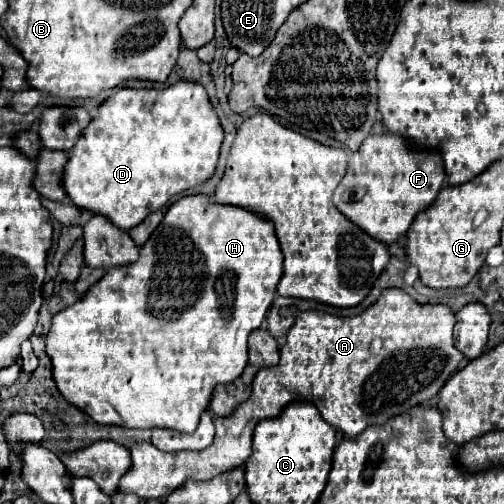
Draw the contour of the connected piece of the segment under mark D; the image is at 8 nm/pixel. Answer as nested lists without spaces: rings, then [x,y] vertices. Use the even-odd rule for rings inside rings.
[[[178,81],[176,85],[170,85],[168,89],[162,89],[162,91],[156,91],[156,89],[120,89],[116,91],[110,99],[106,99],[102,105],[100,105],[100,113],[98,117],[94,117],[90,121],[90,125],[84,129],[84,133],[80,135],[80,139],[76,141],[76,145],[70,149],[68,153],[68,163],[64,165],[64,173],[62,173],[62,187],[68,195],[68,199],[78,207],[78,209],[86,209],[90,213],[98,213],[98,215],[104,215],[108,221],[112,221],[118,229],[122,231],[130,231],[132,227],[140,225],[152,211],[158,211],[162,209],[168,199],[172,195],[178,195],[190,187],[196,187],[200,183],[204,183],[206,179],[210,179],[214,175],[214,169],[216,169],[216,163],[218,163],[218,155],[220,155],[220,145],[222,145],[222,139],[224,139],[224,131],[220,127],[220,119],[214,111],[214,107],[210,105],[210,99],[206,95],[206,89],[202,85],[192,85],[190,81]]]

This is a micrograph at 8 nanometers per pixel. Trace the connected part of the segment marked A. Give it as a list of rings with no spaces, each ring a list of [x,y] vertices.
[[[384,289],[380,299],[356,317],[336,317],[322,311],[304,311],[286,335],[286,345],[280,349],[280,363],[272,369],[256,373],[252,383],[252,395],[236,407],[228,417],[212,415],[216,425],[214,443],[204,451],[180,451],[160,453],[152,443],[140,441],[130,449],[130,467],[120,479],[118,491],[134,493],[142,499],[164,499],[176,491],[186,479],[208,481],[224,471],[242,467],[252,453],[252,431],[258,421],[278,417],[282,409],[292,401],[312,403],[320,409],[320,415],[328,425],[340,431],[344,437],[356,437],[370,425],[384,425],[388,419],[430,401],[440,393],[452,373],[458,371],[464,355],[452,345],[452,327],[456,319],[446,305],[418,305],[402,289]]]

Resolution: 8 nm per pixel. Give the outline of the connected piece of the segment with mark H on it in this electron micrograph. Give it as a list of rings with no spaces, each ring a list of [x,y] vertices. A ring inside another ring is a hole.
[[[192,195],[178,199],[164,215],[162,223],[154,229],[152,237],[140,249],[140,257],[132,265],[124,265],[124,269],[108,269],[104,277],[88,289],[84,297],[80,297],[74,305],[58,311],[52,317],[50,331],[46,335],[46,355],[52,361],[52,377],[58,391],[64,399],[90,415],[98,425],[120,425],[130,429],[176,429],[184,433],[192,433],[198,427],[200,415],[208,409],[212,393],[220,383],[232,383],[240,377],[246,361],[248,361],[248,337],[254,329],[260,329],[266,313],[276,295],[276,285],[282,277],[282,251],[274,233],[274,225],[252,211],[232,205],[212,203],[206,195]]]

